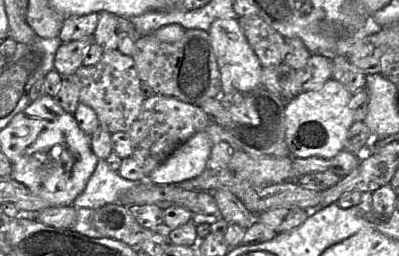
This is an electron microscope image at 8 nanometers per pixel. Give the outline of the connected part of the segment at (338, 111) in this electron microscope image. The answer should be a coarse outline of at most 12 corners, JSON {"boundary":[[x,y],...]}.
{"boundary":[[334,78],[285,106],[290,156],[330,159],[354,123]]}

